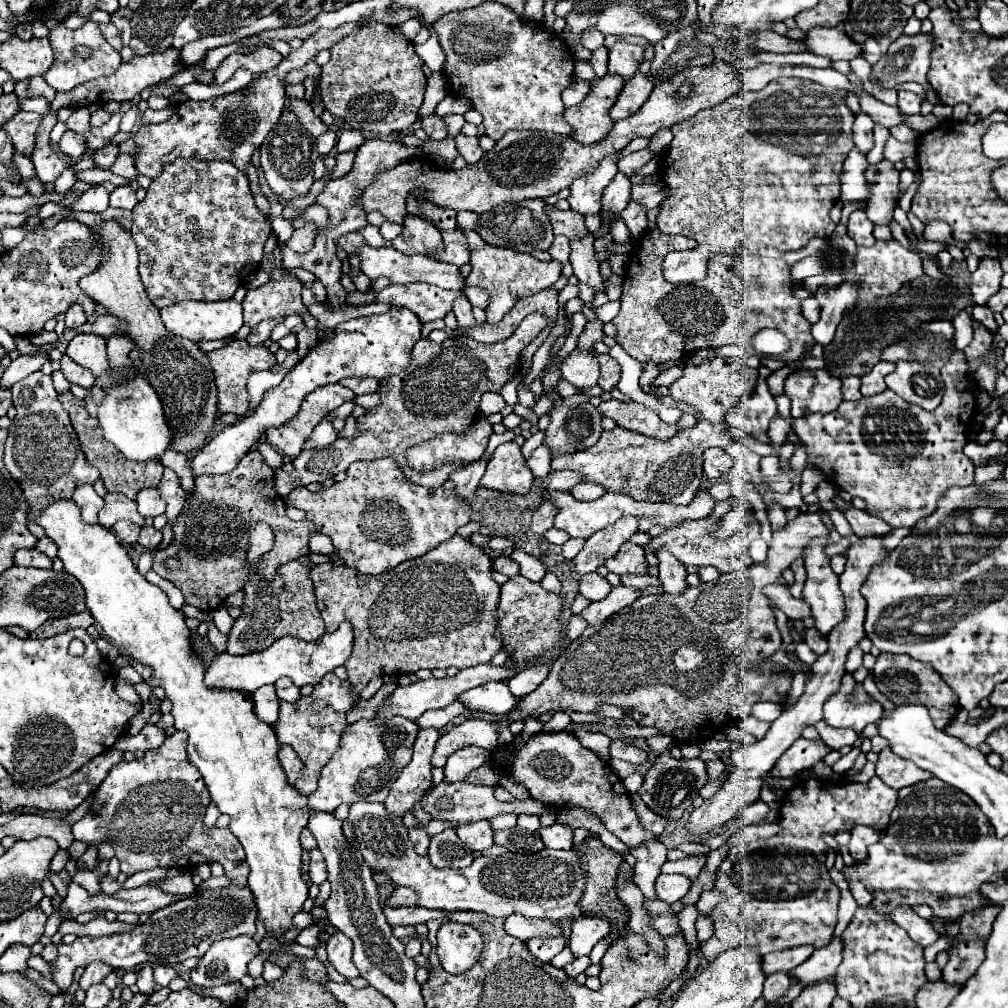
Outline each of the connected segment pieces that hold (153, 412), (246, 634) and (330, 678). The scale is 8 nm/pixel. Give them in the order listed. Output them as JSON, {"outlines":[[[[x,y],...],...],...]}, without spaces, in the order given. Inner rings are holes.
{"outlines":[[[[134,374],[128,380],[122,380],[120,384],[108,388],[102,404],[98,406],[98,422],[102,428],[102,436],[112,442],[128,460],[136,462],[160,456],[172,440],[168,422],[160,406],[160,398],[142,374]]],[[[300,556],[278,568],[276,578],[266,582],[260,574],[248,574],[248,584],[244,586],[246,602],[244,614],[234,622],[228,634],[228,654],[250,654],[270,648],[282,636],[298,636],[302,640],[318,640],[324,632],[324,620],[316,608],[314,588],[310,582],[310,560],[308,556]]],[[[326,674],[320,684],[314,686],[310,696],[302,696],[298,702],[280,702],[280,718],[274,724],[274,732],[278,736],[278,742],[290,744],[298,758],[302,760],[302,776],[295,782],[295,788],[301,795],[309,796],[317,789],[318,778],[322,766],[332,758],[332,754],[338,750],[340,736],[344,728],[348,726],[346,722],[346,712],[358,704],[358,698],[352,694],[350,682],[340,680],[334,674]]]]}

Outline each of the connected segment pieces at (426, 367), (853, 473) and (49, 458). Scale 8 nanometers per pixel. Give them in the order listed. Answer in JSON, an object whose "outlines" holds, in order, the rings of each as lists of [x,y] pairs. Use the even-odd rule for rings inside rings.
{"outlines":[[[[530,314],[522,320],[516,332],[506,342],[496,344],[478,344],[476,340],[456,336],[449,337],[442,343],[435,343],[428,338],[417,341],[410,354],[410,364],[400,374],[392,378],[382,378],[378,386],[380,404],[370,408],[358,422],[358,434],[354,438],[338,438],[328,448],[304,450],[294,460],[294,472],[288,474],[284,470],[276,472],[274,486],[276,492],[286,498],[292,488],[306,486],[310,482],[324,482],[326,478],[334,478],[338,472],[344,472],[356,460],[376,460],[376,458],[394,458],[400,466],[402,474],[420,486],[444,486],[450,472],[462,468],[460,464],[442,466],[434,472],[416,472],[408,468],[404,462],[404,452],[410,446],[422,444],[440,432],[462,434],[470,428],[478,414],[480,396],[484,392],[500,392],[502,386],[518,372],[520,368],[520,352],[540,334],[540,330],[548,324],[542,314]]],[[[954,350],[954,354],[950,356],[950,360],[940,368],[946,390],[944,390],[944,398],[942,404],[932,410],[926,412],[918,406],[912,406],[906,402],[906,426],[900,422],[900,426],[888,426],[892,416],[892,410],[900,408],[898,402],[890,402],[890,400],[898,400],[892,396],[890,390],[886,390],[888,396],[874,396],[874,398],[860,398],[858,402],[844,402],[840,404],[838,410],[830,412],[830,414],[808,414],[804,418],[796,418],[792,422],[792,430],[796,430],[798,438],[804,442],[806,446],[806,454],[808,454],[808,464],[814,466],[814,462],[824,462],[822,466],[826,466],[826,474],[832,476],[832,482],[836,482],[836,486],[844,492],[848,492],[854,498],[862,498],[864,500],[864,510],[872,516],[882,518],[884,522],[888,522],[892,528],[900,528],[900,526],[908,526],[912,528],[920,518],[926,518],[934,512],[934,506],[940,498],[940,494],[950,488],[950,486],[970,486],[974,482],[974,464],[970,462],[968,456],[964,456],[962,446],[966,446],[968,442],[968,430],[974,418],[974,404],[976,404],[976,384],[974,380],[968,376],[968,362],[962,350]],[[868,426],[874,426],[878,430],[872,430],[872,434],[868,434]]],[[[34,372],[16,382],[16,386],[12,386],[12,402],[18,414],[8,428],[4,464],[12,478],[20,482],[34,514],[42,514],[50,500],[70,500],[78,486],[94,484],[100,478],[100,470],[90,466],[80,450],[78,436],[70,424],[68,412],[56,396],[50,376]]]]}

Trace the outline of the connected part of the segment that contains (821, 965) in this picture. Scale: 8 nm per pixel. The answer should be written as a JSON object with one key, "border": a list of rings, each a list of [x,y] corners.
{"border":[[[834,936],[828,946],[814,950],[814,954],[804,964],[796,966],[792,970],[794,976],[802,982],[802,986],[834,978],[836,968],[842,962],[842,946],[844,946],[844,940],[840,936]]]}

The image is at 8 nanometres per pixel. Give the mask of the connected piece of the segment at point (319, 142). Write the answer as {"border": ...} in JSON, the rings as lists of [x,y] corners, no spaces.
{"border":[[[329,130],[316,139],[316,145],[321,155],[328,155],[336,145],[337,135]]]}

